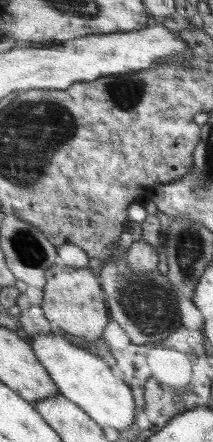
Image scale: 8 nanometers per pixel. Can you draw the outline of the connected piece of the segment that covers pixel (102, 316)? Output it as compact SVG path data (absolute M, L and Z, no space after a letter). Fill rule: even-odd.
M56 265L52 272L48 272L48 288L42 290L44 296L39 305L57 332L67 332L86 342L96 342L102 336L102 330L108 324L108 308L104 304L106 294L102 292L96 276L88 267L72 268Z

